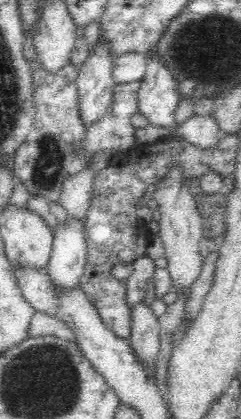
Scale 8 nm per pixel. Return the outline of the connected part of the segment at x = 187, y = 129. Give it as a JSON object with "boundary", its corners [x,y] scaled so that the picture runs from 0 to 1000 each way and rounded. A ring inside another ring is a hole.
{"boundary":[[[797,272],[755,298],[739,301],[710,322],[763,325],[780,339],[838,353],[892,348],[892,341],[921,322],[884,272],[809,274]]]}

